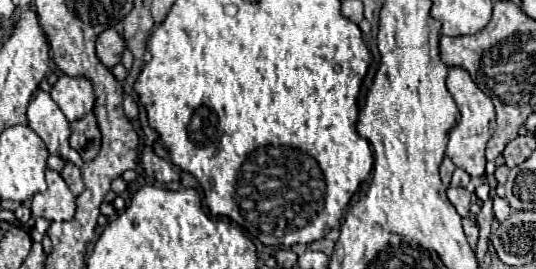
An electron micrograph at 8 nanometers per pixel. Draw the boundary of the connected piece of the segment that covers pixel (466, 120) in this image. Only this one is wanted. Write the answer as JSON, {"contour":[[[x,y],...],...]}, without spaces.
{"contour":[[[449,68],[447,90],[451,92],[451,96],[457,104],[457,108],[459,108],[461,120],[449,134],[449,144],[447,144],[445,154],[451,158],[451,162],[457,168],[465,170],[469,176],[473,176],[473,178],[483,176],[485,174],[485,146],[487,146],[487,142],[489,142],[489,138],[493,136],[493,130],[495,130],[493,102],[491,102],[489,96],[485,96],[475,86],[475,82],[469,78],[469,72],[463,70],[463,68]]]}

